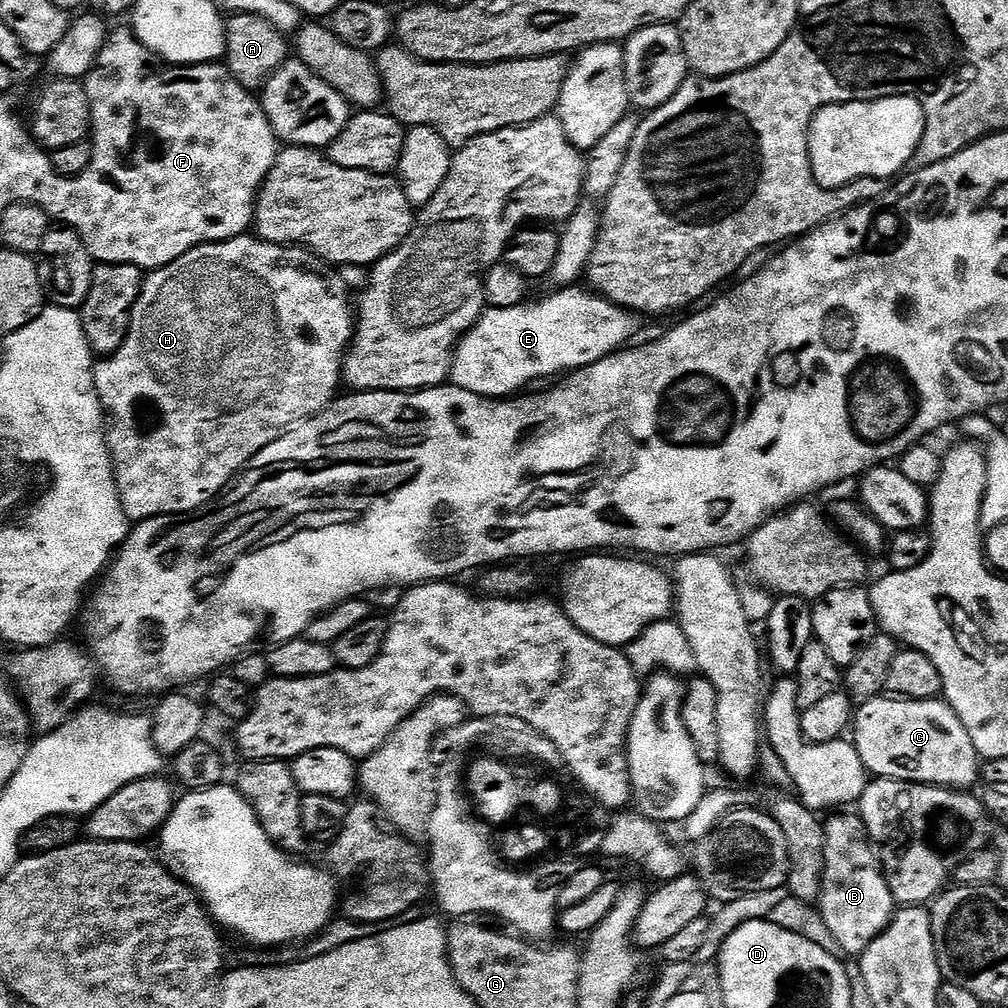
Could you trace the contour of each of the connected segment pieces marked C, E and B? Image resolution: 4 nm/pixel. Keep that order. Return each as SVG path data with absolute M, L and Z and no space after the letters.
M892 694L875 696L855 709L850 740L855 744L865 769L876 778L907 780L909 784L935 784L937 788L957 790L971 789L980 778L982 761L974 750L974 742L970 742L970 734L966 734L962 718L954 714L948 701L943 698L910 700Z
M564 286L552 291L556 292L534 301L533 304L525 302L509 308L489 307L485 310L475 326L465 332L456 345L452 358L451 383L485 398L508 398L527 389L524 387L531 380L540 380L555 372L567 374L575 369L585 368L588 364L598 362L603 356L611 356L613 352L623 349L631 341L628 339L636 332L635 315L599 294L583 292L580 286Z
M840 810L829 820L823 821L824 825L824 875L820 877L820 894L818 897L818 909L825 920L827 929L838 942L841 953L849 952L852 958L859 957L861 952L886 930L886 926L892 920L898 905L892 897L892 891L888 885L888 880L884 876L884 869L880 862L877 849L874 847L868 831L864 825L864 819L859 814L852 816L848 810Z

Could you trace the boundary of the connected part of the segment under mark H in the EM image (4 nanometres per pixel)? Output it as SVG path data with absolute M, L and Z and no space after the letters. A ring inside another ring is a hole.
M245 234L213 244L199 244L194 250L182 254L182 258L147 273L122 346L112 355L97 359L92 370L96 393L106 417L112 473L116 475L122 510L129 521L178 516L215 500L255 456L270 446L270 442L282 438L284 432L289 432L297 424L312 419L337 399L339 388L342 388L344 358L356 331L357 317L354 315L354 300L348 297L350 289L343 275L319 272L320 267L321 261L303 247L275 244L260 239L259 235Z

